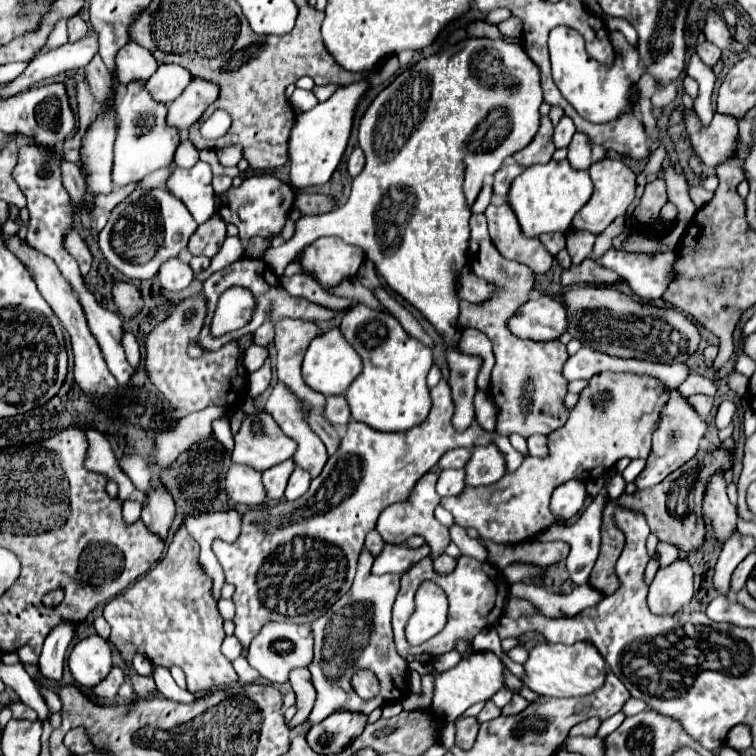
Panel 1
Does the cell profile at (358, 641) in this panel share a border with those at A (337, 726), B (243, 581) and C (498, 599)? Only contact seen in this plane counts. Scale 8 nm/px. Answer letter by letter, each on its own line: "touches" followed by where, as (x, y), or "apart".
A: touches (339, 711)
B: touches (345, 593)
C: touches (392, 632)

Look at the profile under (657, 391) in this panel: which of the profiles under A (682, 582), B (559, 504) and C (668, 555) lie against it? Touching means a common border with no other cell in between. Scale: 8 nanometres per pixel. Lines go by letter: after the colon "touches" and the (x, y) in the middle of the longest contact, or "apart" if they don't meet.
A: apart
B: touches (552, 494)
C: apart

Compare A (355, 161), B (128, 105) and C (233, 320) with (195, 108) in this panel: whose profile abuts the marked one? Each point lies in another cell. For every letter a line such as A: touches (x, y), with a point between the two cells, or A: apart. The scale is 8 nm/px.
A: apart
B: touches (166, 120)
C: apart

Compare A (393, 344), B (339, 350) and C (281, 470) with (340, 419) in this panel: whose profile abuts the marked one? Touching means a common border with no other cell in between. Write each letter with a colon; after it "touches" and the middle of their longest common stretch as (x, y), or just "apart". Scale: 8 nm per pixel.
A: touches (348, 405)
B: touches (335, 394)
C: apart

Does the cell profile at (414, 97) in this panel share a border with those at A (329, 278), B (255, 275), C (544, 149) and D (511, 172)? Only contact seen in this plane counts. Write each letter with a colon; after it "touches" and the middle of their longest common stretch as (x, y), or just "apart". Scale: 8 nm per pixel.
A: touches (338, 237)
B: touches (270, 267)
C: touches (530, 140)
D: touches (499, 167)

